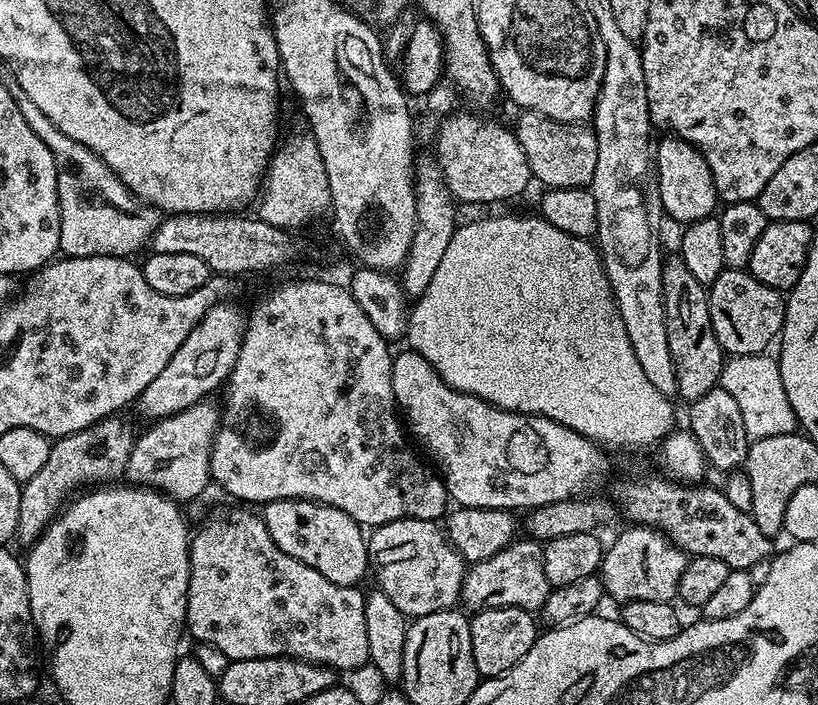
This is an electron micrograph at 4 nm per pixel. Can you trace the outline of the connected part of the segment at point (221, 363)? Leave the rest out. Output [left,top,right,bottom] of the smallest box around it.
[138,302,246,422]

